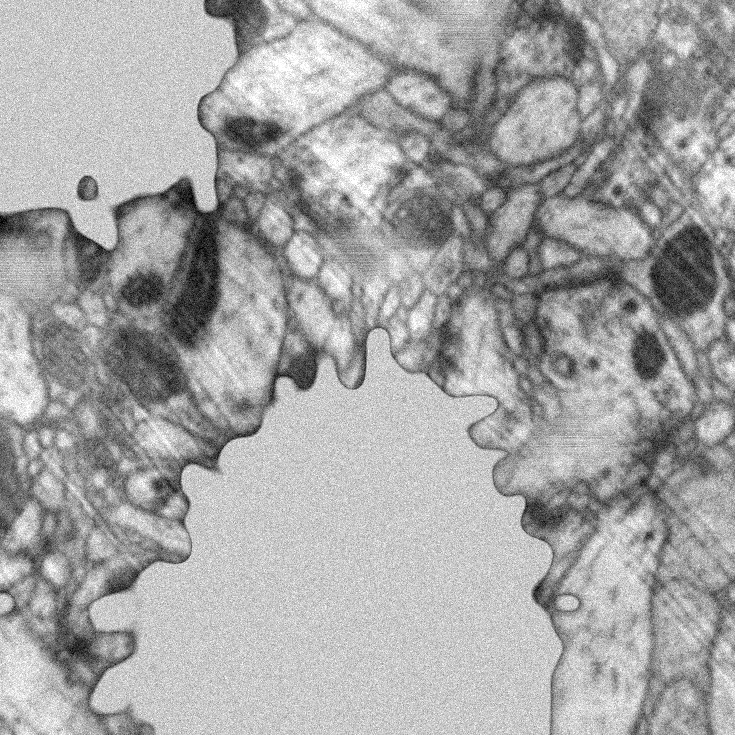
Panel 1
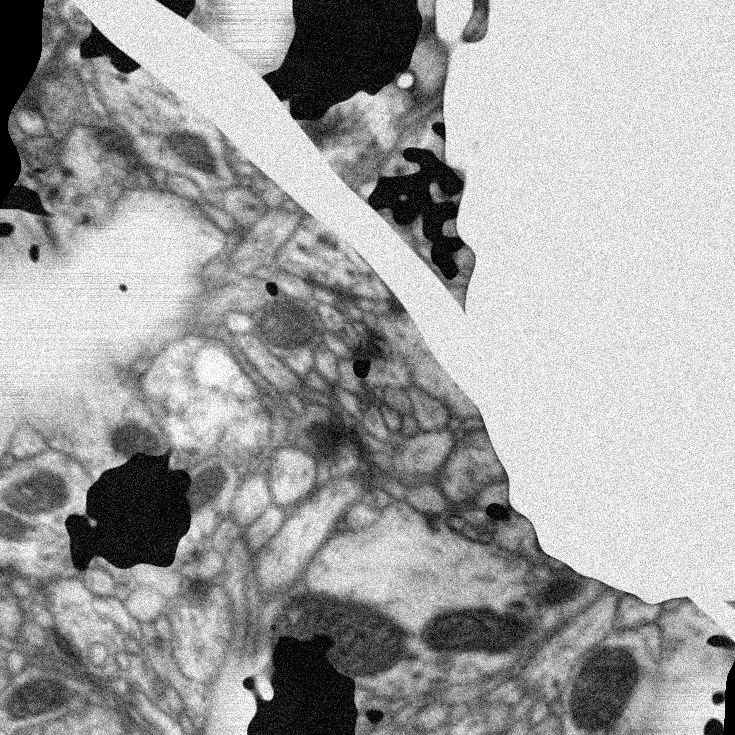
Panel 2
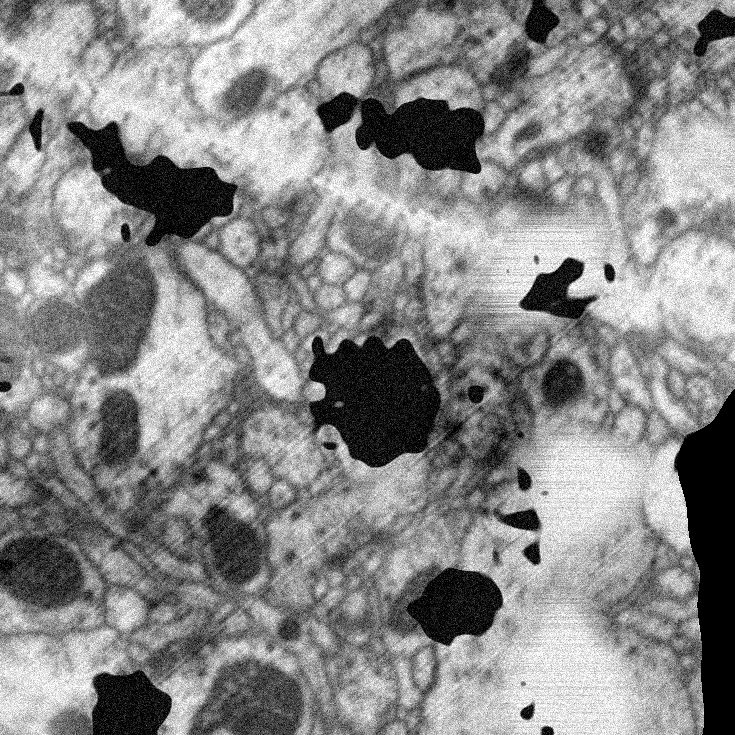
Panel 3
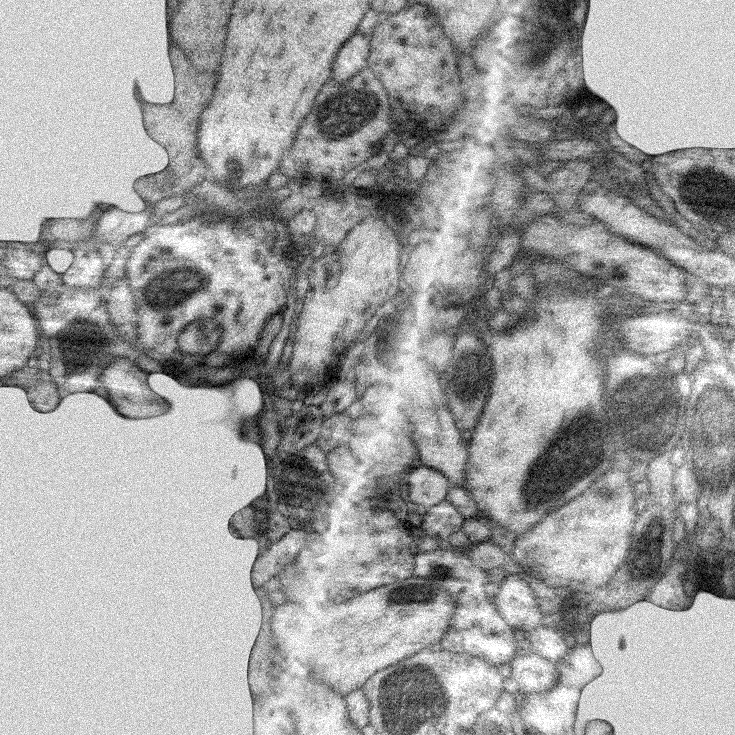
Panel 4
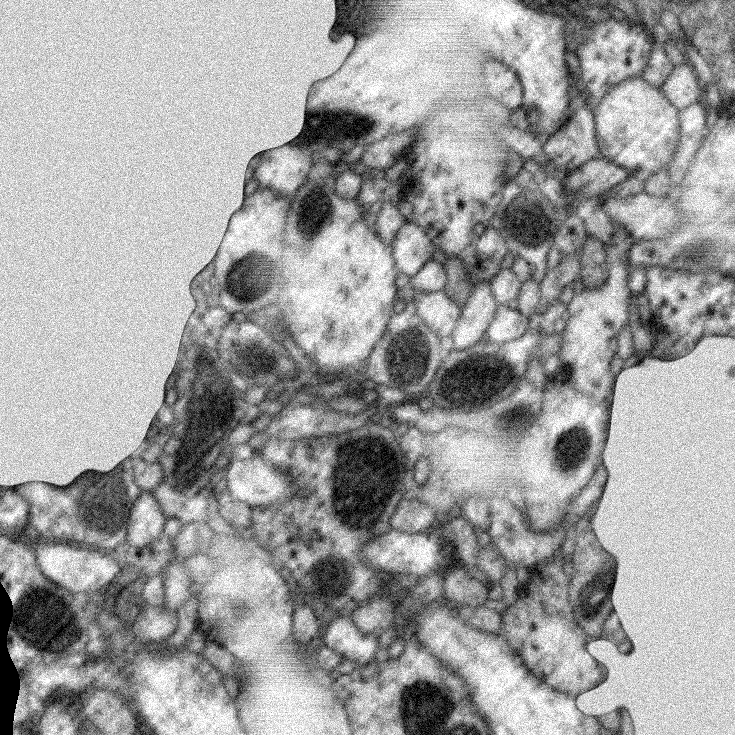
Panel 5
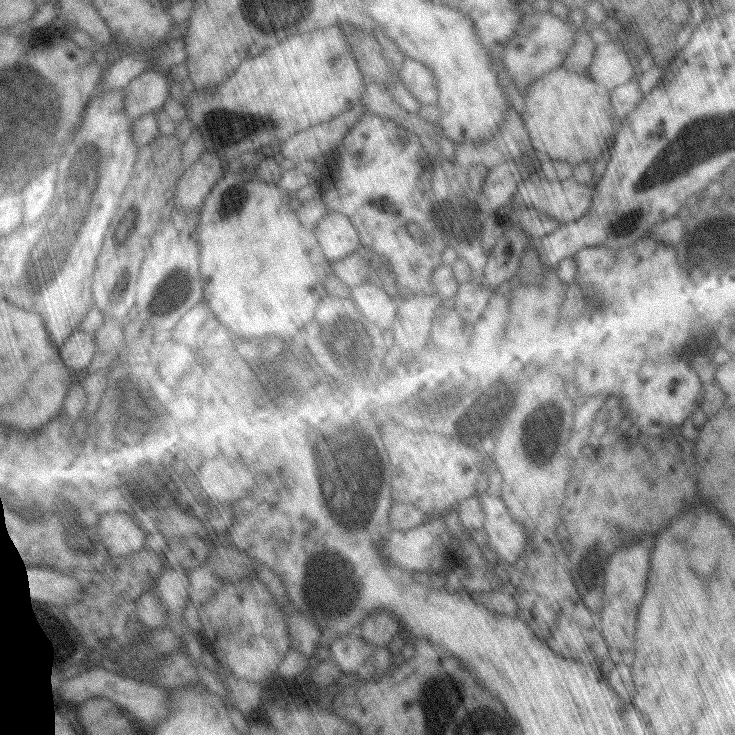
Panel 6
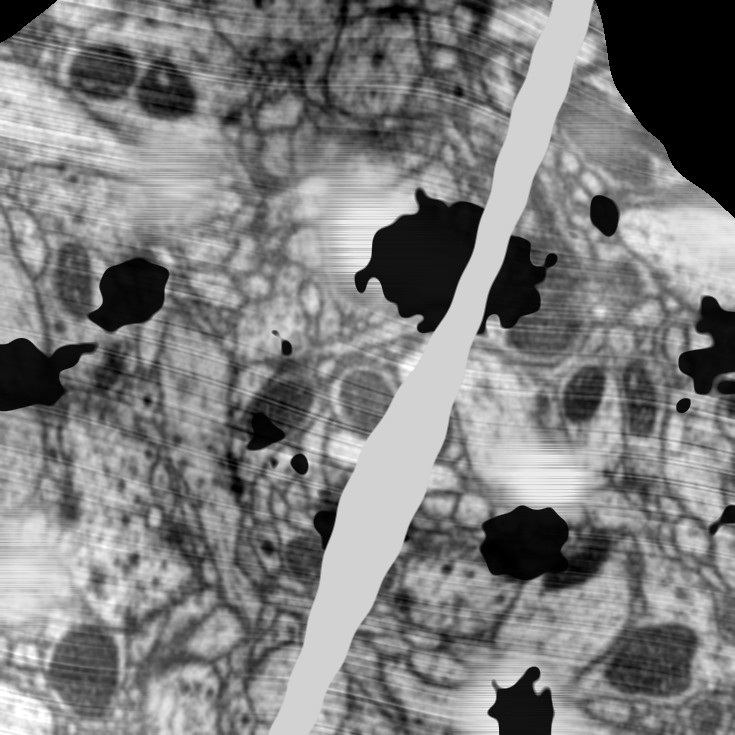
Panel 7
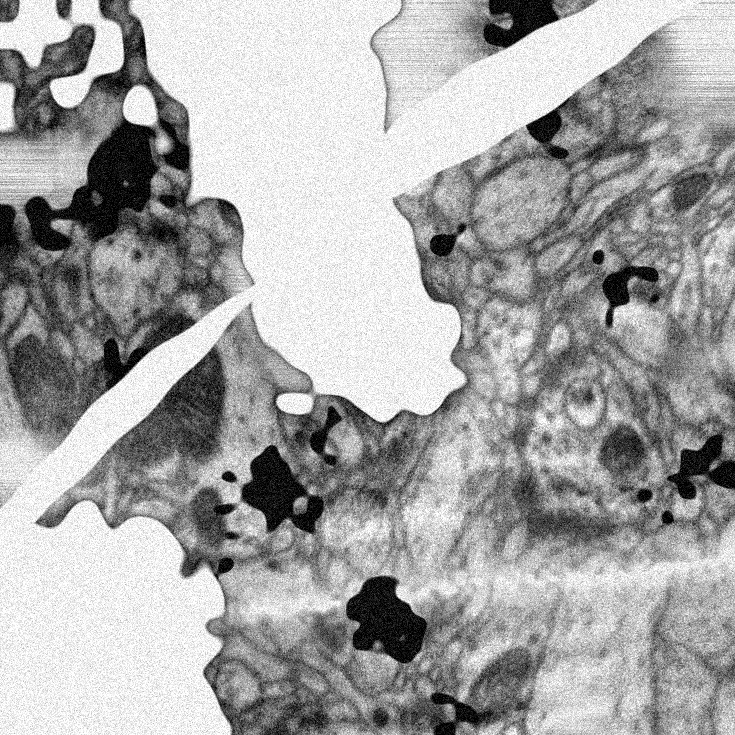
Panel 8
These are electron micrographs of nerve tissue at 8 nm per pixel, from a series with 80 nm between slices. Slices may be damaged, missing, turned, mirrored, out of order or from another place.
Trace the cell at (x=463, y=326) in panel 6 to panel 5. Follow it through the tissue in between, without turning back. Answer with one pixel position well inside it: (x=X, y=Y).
(x=509, y=325)

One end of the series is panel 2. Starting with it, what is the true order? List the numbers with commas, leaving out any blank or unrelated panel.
2, 3, 8, 4, 1, 7, 5, 6

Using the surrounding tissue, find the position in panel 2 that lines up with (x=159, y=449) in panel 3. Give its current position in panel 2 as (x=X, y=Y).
(x=487, y=585)

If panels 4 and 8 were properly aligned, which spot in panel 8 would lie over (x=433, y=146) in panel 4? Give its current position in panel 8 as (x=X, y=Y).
(x=404, y=684)

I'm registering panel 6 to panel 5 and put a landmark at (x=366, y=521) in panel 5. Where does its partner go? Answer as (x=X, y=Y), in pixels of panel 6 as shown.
(x=359, y=522)

